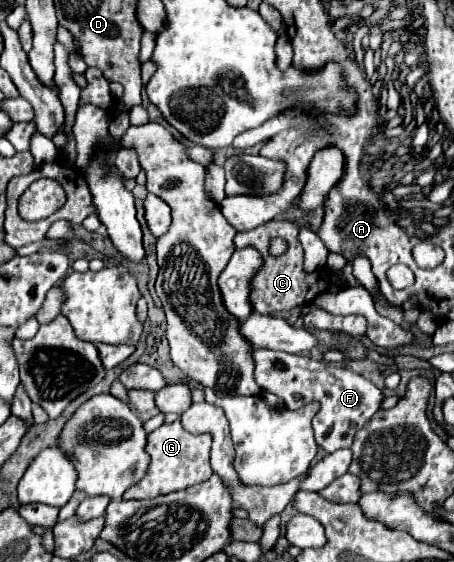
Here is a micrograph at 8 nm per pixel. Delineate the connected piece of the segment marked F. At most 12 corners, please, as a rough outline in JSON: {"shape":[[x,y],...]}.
{"shape":[[253,349],[255,381],[285,409],[319,401],[333,453],[385,399],[365,377],[307,355]]}

